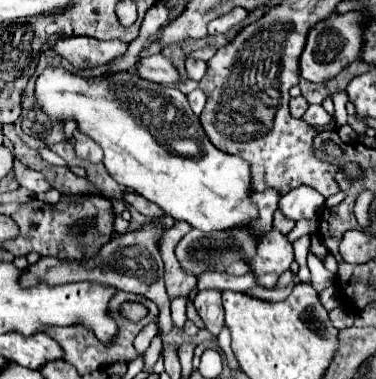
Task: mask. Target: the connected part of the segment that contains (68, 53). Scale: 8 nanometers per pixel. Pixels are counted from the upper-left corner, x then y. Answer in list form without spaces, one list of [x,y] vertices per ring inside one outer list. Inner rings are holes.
[[[60,38],[54,46],[54,52],[58,52],[62,58],[70,60],[78,68],[86,68],[90,64],[106,64],[112,58],[126,54],[128,46],[124,42],[102,42],[96,38]]]

